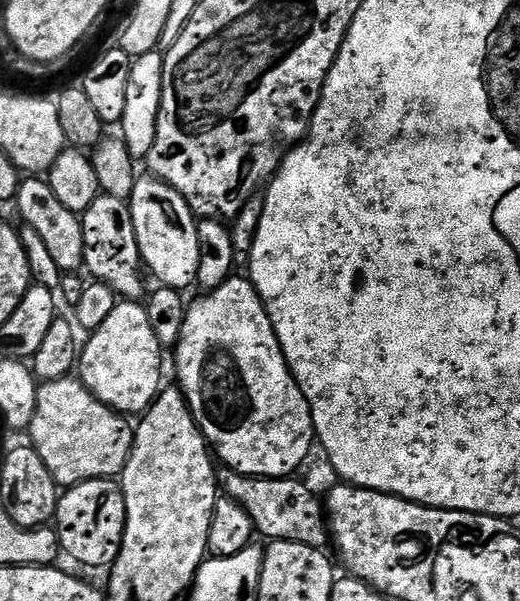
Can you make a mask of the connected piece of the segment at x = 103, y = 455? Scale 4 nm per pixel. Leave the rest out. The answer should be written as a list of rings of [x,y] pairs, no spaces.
[[[69,375],[57,381],[43,382],[36,390],[36,410],[30,426],[31,444],[60,487],[71,487],[94,479],[116,479],[124,471],[124,464],[132,450],[134,425],[109,405],[103,405],[84,385],[83,381]]]

